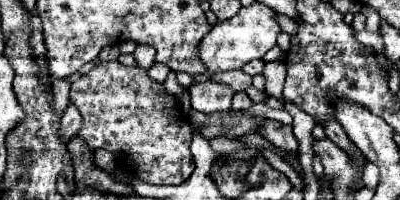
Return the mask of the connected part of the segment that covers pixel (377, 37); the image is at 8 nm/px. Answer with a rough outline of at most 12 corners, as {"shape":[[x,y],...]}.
{"shape":[[363,30],[357,40],[373,46],[377,54],[383,52],[383,34]]}

